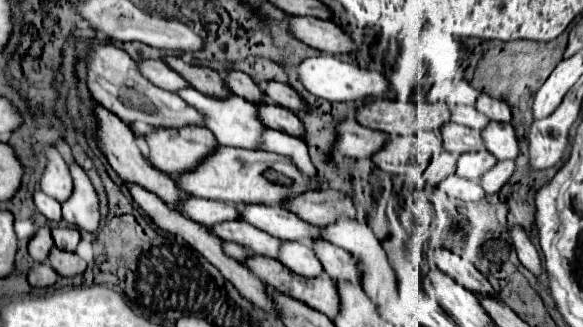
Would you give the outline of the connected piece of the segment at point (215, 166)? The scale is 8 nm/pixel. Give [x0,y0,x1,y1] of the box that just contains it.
[170,146,306,204]

